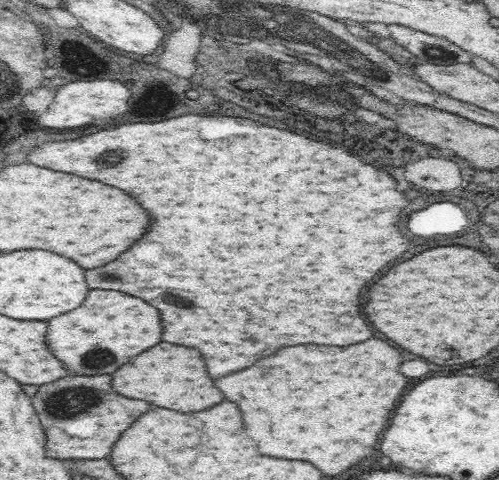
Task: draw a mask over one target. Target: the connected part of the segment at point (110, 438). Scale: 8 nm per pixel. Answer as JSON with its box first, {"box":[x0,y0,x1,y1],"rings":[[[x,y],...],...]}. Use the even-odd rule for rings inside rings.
{"box":[30,375,148,460],"rings":[[[67,375],[62,379],[38,385],[36,393],[30,397],[30,405],[34,408],[46,435],[46,455],[52,459],[85,460],[106,457],[120,431],[126,429],[138,415],[148,409],[148,403],[144,401],[114,395],[114,391],[110,391],[108,375]],[[114,409],[124,409],[124,415],[108,413]]]}

